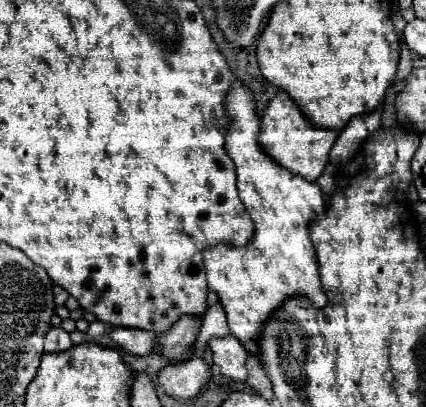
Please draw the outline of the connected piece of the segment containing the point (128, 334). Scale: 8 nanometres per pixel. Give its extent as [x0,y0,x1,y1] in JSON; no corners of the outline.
[111,328,157,356]

